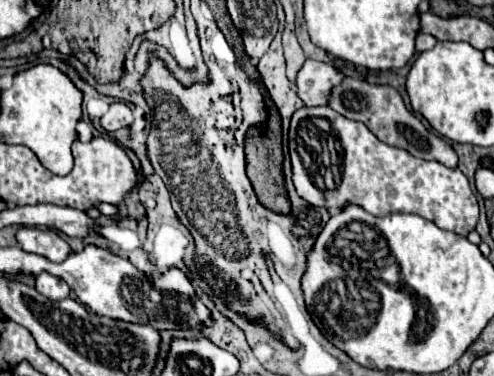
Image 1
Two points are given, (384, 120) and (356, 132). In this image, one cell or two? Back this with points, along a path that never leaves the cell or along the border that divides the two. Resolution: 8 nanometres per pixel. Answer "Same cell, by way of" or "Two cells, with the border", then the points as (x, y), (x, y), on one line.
Two cells, with the border (327, 106), (336, 111), (336, 113), (346, 117), (346, 119), (364, 123), (380, 141), (392, 147), (405, 149), (414, 157), (423, 159)

